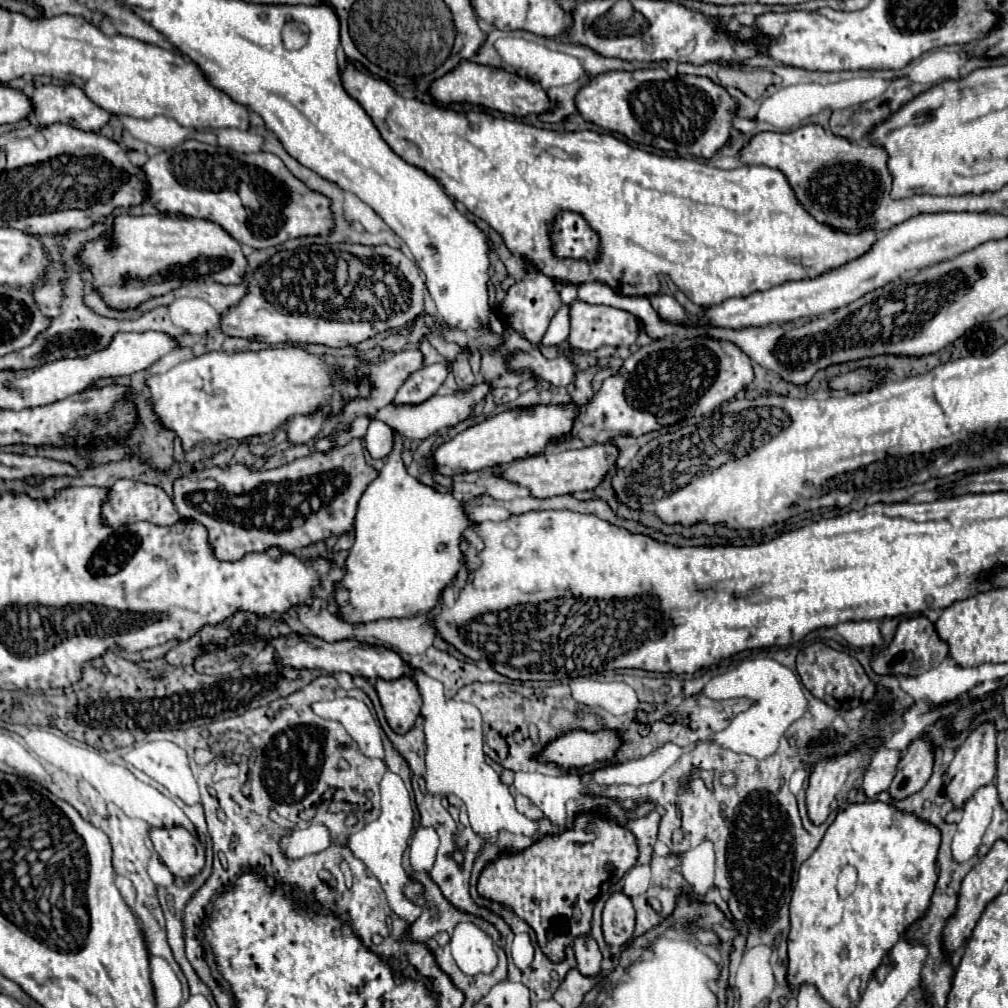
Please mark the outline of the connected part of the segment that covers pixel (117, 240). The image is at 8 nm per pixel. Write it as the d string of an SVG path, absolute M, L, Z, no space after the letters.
M165 214L115 216L111 230L105 236L85 242L77 260L93 274L93 290L101 296L105 306L119 312L135 310L143 302L165 296L199 276L219 284L241 284L247 268L239 242L219 224Z

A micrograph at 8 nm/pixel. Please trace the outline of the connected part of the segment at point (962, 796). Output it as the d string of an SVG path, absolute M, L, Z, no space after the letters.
M985 722L977 726L967 736L967 740L957 748L955 758L947 770L949 782L945 786L945 794L953 800L953 806L959 808L963 802L967 802L973 796L973 792L979 786L991 784L995 780L995 772L997 772L997 730L995 730L995 724Z

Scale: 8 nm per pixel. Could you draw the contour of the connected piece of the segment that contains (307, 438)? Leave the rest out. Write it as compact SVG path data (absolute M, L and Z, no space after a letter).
M321 408L309 416L293 416L289 422L287 440L295 442L295 444L311 442L319 434L323 420L325 420L325 414Z

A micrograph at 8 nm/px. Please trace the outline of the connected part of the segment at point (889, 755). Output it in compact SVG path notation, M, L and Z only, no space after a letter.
M881 748L881 750L873 752L871 764L865 770L865 778L863 778L863 786L861 786L869 798L875 798L879 792L889 788L893 776L897 774L899 760L901 760L901 752L897 752L897 750Z

